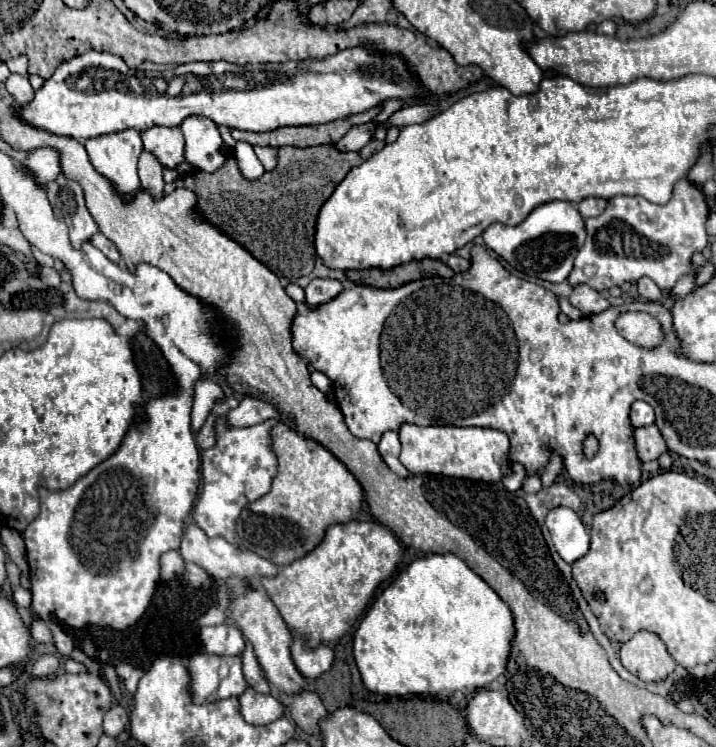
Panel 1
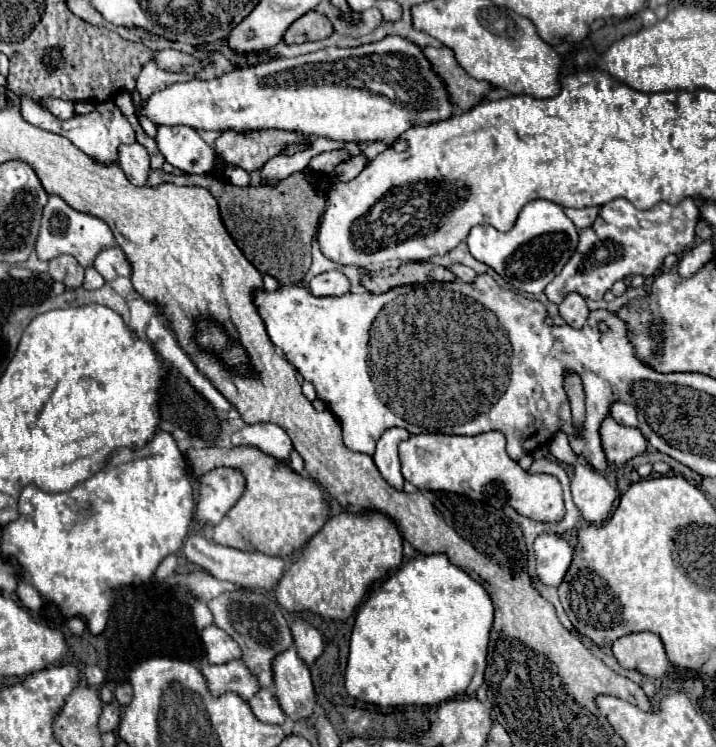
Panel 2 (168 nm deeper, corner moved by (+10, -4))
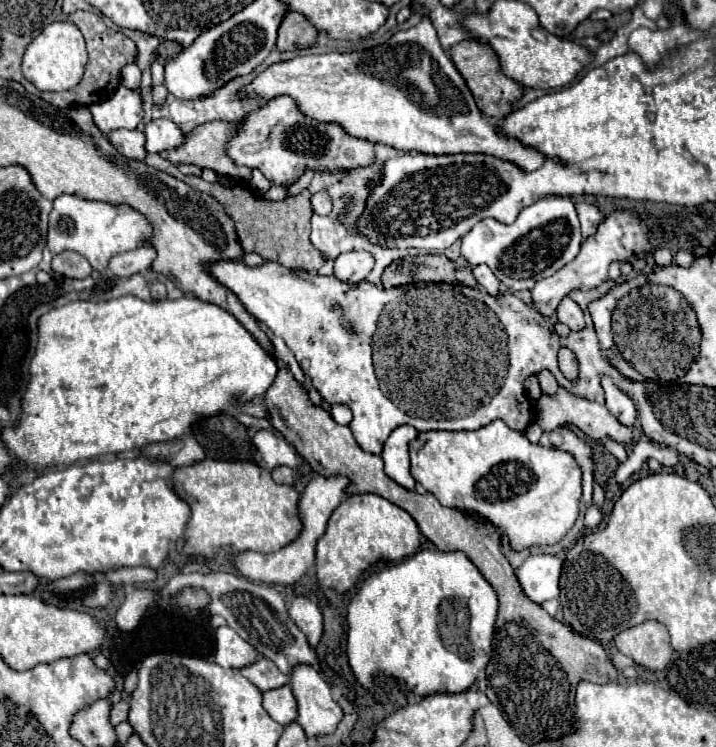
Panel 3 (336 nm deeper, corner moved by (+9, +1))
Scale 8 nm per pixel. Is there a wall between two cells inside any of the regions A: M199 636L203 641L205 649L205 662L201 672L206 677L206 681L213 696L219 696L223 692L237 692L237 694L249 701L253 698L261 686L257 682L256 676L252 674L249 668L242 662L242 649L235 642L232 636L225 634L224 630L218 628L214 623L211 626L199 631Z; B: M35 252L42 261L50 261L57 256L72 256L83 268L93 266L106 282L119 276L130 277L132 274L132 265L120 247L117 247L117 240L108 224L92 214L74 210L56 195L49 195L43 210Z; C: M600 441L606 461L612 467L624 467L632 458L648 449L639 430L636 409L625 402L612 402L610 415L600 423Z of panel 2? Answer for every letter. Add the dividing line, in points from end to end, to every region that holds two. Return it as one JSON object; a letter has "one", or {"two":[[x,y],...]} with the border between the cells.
{"A":{"two":[[241,659],[233,659],[221,664],[206,663]]},"B":{"two":[[116,247],[106,247],[103,249],[94,258],[93,265]]},"C":{"two":[[608,415],[622,425],[638,427]]}}

